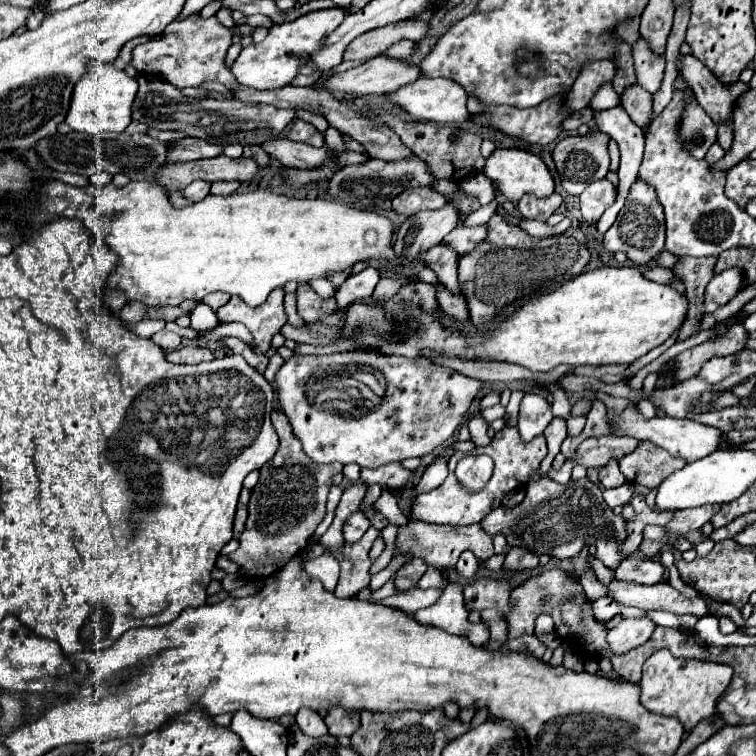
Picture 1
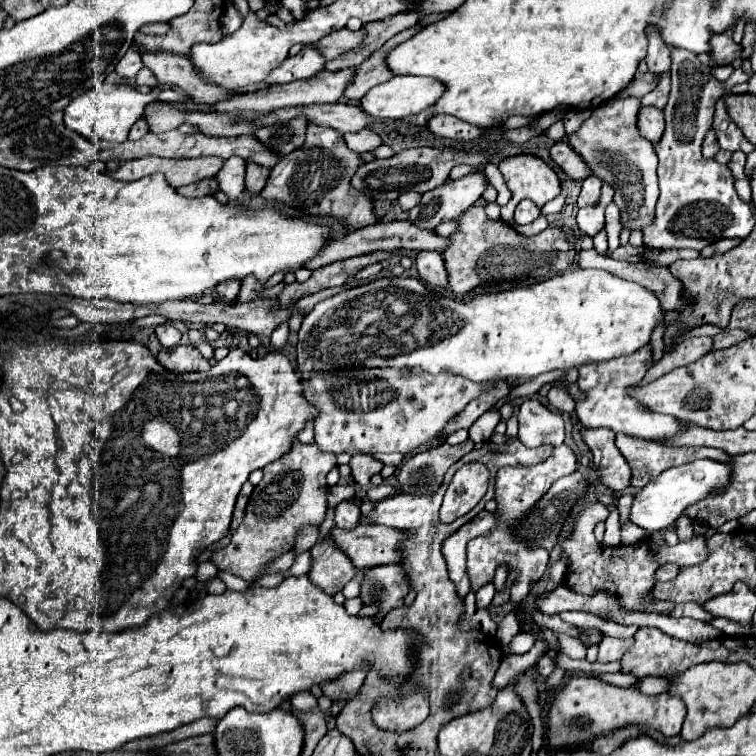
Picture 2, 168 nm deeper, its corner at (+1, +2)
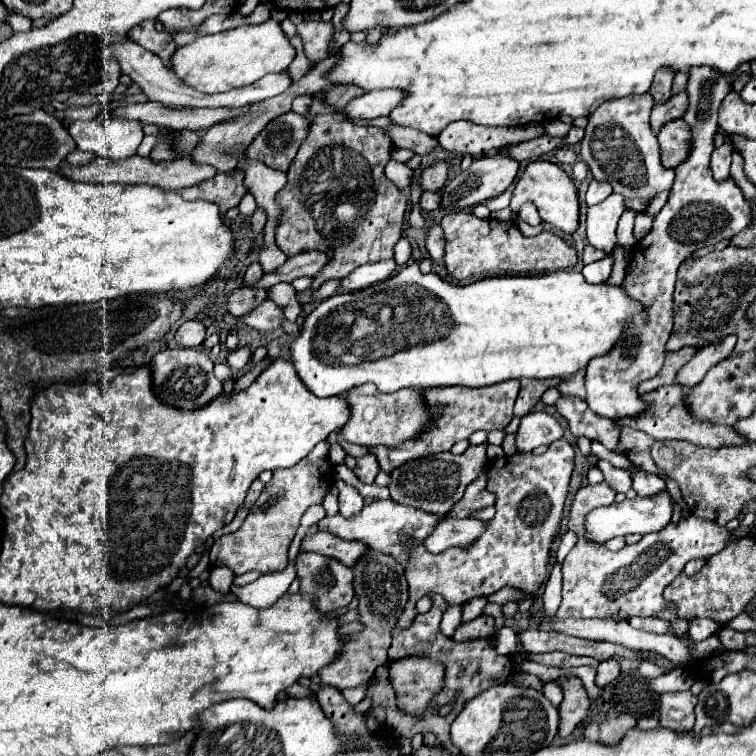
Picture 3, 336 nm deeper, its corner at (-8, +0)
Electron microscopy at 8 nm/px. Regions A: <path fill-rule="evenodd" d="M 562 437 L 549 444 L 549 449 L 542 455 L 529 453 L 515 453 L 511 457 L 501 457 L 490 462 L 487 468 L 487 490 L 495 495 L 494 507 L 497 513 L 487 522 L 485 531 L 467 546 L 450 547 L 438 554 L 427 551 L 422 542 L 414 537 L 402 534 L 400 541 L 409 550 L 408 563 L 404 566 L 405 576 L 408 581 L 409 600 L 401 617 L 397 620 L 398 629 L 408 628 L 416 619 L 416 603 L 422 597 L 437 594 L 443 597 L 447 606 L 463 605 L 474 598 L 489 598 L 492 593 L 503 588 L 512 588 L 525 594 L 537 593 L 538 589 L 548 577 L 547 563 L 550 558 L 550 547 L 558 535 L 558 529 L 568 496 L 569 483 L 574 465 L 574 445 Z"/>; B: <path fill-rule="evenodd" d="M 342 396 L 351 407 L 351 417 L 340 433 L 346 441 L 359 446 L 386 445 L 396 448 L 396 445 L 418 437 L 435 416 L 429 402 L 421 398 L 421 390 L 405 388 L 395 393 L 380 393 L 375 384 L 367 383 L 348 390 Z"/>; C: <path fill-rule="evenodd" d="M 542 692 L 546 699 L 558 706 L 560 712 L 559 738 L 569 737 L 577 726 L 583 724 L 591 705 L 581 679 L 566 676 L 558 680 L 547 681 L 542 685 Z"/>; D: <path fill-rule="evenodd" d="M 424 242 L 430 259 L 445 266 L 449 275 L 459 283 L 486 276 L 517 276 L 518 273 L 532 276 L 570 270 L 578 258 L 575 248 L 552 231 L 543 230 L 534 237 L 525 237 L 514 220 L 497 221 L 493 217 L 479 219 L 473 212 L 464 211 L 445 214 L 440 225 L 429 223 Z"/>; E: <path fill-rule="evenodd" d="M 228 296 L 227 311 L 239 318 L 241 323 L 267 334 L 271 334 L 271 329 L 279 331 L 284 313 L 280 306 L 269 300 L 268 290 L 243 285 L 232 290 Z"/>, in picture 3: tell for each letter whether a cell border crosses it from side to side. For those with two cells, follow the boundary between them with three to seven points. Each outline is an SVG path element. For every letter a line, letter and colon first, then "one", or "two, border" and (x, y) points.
A: one
B: one
C: two, border (558, 680), (557, 682), (563, 694), (558, 705)
D: two, border (440, 225), (444, 237), (442, 256), (444, 265)
E: two, border (267, 298), (250, 311), (238, 317)

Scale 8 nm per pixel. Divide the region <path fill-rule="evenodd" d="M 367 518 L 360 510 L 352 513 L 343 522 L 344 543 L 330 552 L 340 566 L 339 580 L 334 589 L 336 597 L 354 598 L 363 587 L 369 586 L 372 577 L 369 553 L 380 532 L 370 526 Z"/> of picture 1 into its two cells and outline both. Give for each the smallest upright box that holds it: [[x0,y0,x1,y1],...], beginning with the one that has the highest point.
[[343,511,370,543],[330,526,380,598]]

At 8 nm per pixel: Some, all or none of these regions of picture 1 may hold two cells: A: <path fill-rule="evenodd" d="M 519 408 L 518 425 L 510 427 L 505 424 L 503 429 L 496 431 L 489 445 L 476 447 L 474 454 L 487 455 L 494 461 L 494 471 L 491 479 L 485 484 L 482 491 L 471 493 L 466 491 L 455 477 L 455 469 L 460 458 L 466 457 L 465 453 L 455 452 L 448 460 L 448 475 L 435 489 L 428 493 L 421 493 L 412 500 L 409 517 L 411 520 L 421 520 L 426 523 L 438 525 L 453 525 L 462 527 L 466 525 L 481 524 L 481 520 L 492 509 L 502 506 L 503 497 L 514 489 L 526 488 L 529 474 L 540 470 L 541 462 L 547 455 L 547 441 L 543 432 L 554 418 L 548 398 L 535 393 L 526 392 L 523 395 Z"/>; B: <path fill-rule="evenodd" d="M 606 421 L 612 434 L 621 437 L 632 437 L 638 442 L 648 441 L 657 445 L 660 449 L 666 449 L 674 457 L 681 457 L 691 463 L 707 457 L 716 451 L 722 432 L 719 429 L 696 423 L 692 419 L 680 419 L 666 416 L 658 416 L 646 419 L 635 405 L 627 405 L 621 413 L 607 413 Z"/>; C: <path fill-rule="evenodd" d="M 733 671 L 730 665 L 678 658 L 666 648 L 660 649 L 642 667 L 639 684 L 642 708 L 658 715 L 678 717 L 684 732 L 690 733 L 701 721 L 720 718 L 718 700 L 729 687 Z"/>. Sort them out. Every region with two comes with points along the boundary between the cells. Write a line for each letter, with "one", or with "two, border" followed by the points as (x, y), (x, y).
A: two, border (516, 427), (519, 435), (525, 441), (530, 441), (536, 436), (542, 435)
B: one
C: one

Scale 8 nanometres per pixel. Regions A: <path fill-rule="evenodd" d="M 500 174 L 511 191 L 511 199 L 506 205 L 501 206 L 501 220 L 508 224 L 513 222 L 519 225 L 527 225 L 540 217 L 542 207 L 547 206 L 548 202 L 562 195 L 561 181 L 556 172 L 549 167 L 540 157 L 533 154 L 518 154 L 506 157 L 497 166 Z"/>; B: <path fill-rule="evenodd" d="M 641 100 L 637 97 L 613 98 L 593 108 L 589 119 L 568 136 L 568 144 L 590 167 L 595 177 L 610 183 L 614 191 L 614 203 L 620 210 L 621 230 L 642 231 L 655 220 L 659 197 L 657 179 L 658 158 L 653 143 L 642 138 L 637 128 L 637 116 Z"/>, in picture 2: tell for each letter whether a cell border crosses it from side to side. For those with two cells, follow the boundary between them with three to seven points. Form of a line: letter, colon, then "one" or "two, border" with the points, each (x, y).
A: two, border (541, 208), (533, 201), (523, 199), (514, 208), (512, 214), (514, 221)
B: one

